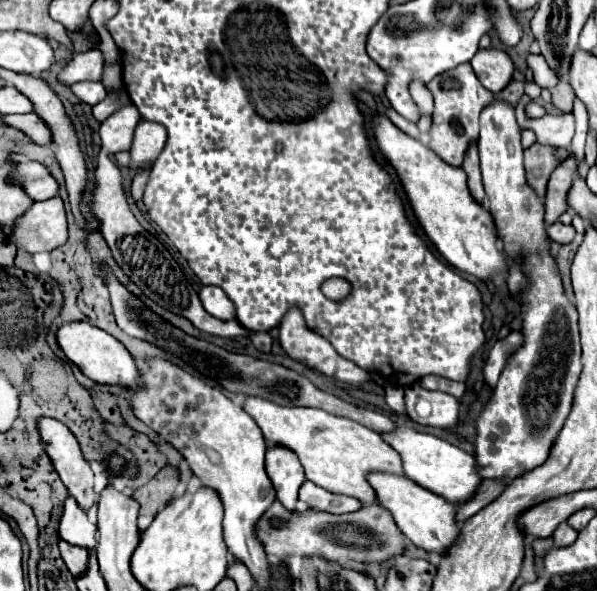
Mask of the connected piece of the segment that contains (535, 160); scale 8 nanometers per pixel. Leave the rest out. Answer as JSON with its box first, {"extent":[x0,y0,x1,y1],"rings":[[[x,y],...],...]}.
{"extent":[525,143,561,199],"rings":[[[533,143],[529,149],[525,149],[527,183],[543,199],[547,191],[547,181],[553,169],[557,169],[557,165],[561,165],[561,159],[557,157],[557,147]]]}

